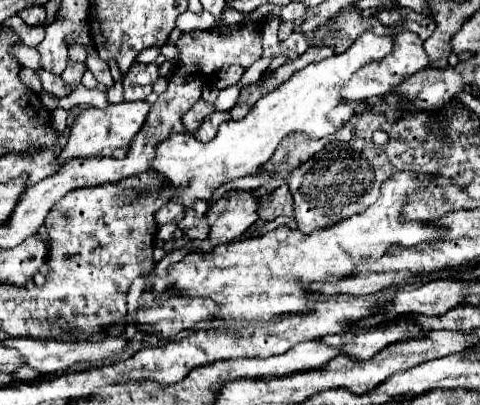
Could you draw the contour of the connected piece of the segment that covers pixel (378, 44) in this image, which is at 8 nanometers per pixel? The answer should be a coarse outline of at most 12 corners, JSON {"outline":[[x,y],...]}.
{"outline":[[362,33],[296,71],[210,143],[182,133],[152,163],[178,203],[258,173],[294,131],[334,135],[328,113],[394,35]]}

